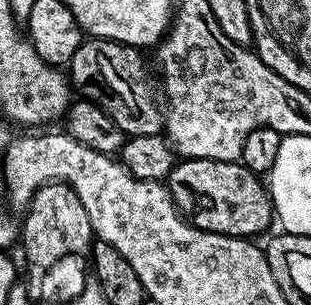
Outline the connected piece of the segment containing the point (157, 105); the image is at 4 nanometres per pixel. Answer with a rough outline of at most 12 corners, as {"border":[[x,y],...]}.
{"border":[[87,37],[69,82],[127,137],[165,127],[140,48]]}

